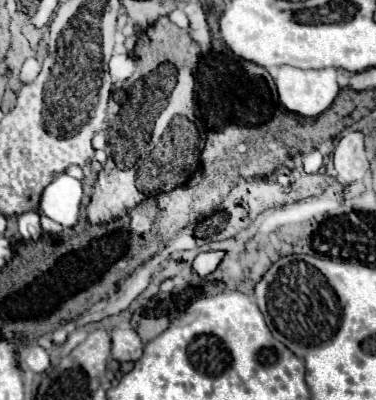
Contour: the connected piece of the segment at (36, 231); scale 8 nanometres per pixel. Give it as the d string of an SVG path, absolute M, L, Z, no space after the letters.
M24 212L24 214L20 214L18 216L18 232L20 232L20 239L38 240L42 236L38 212Z

